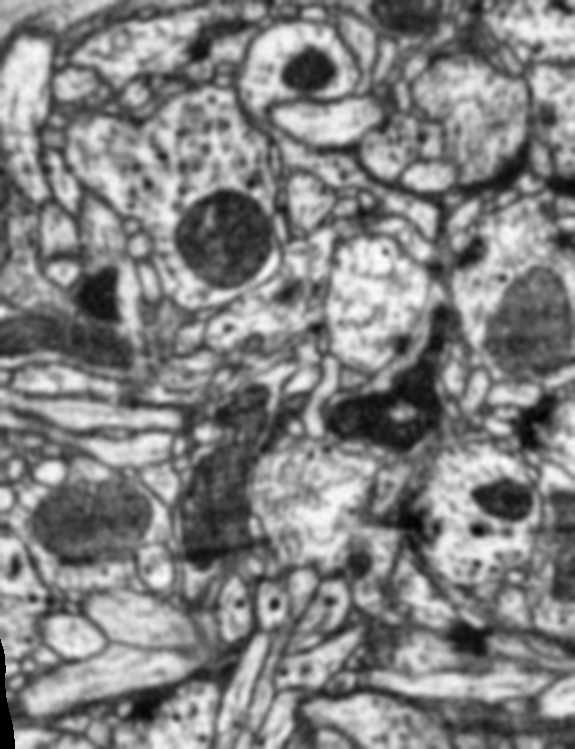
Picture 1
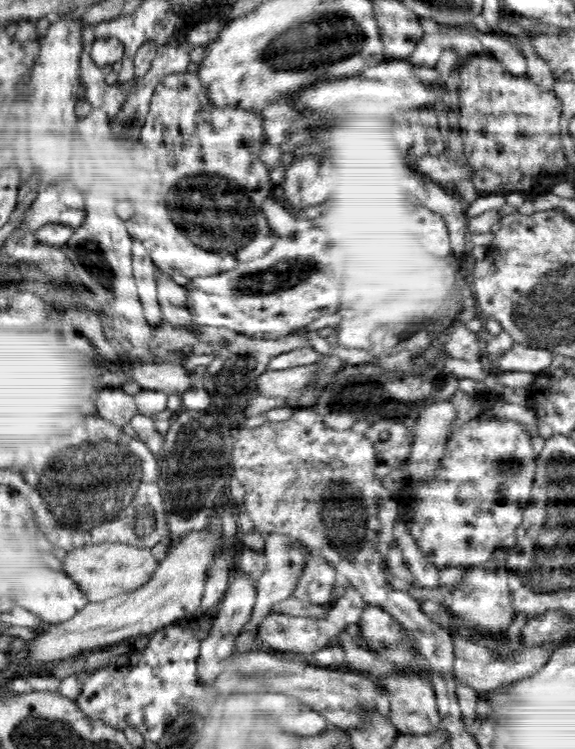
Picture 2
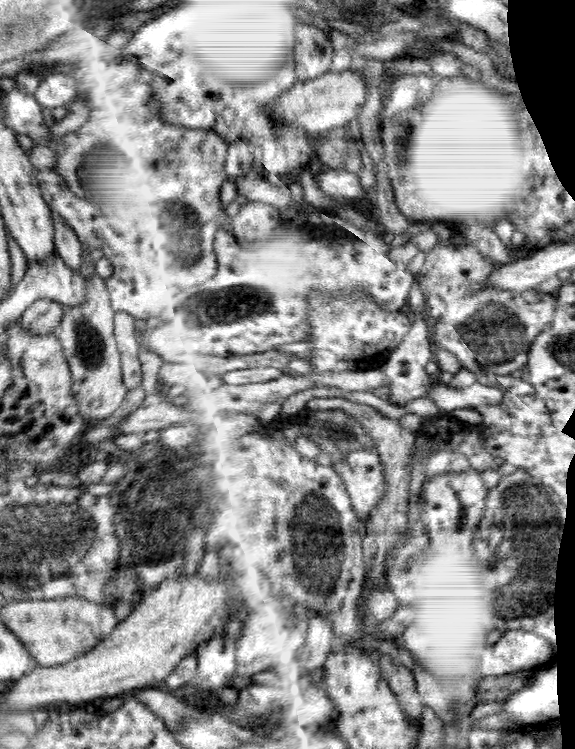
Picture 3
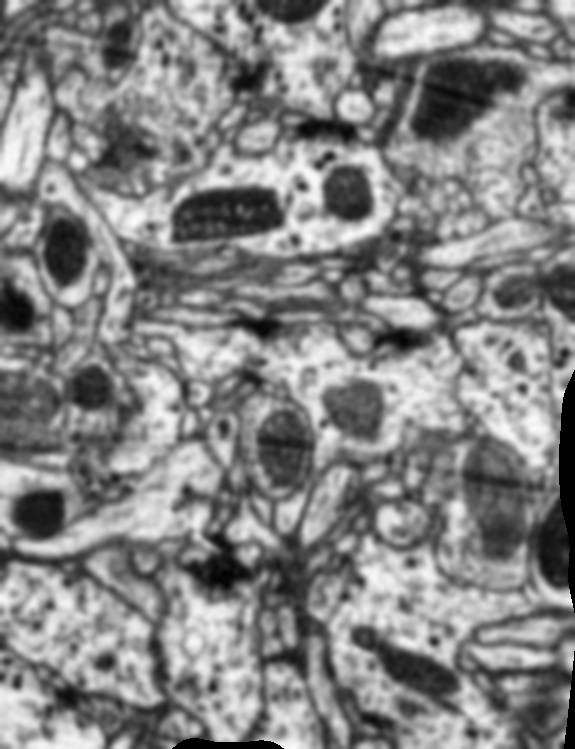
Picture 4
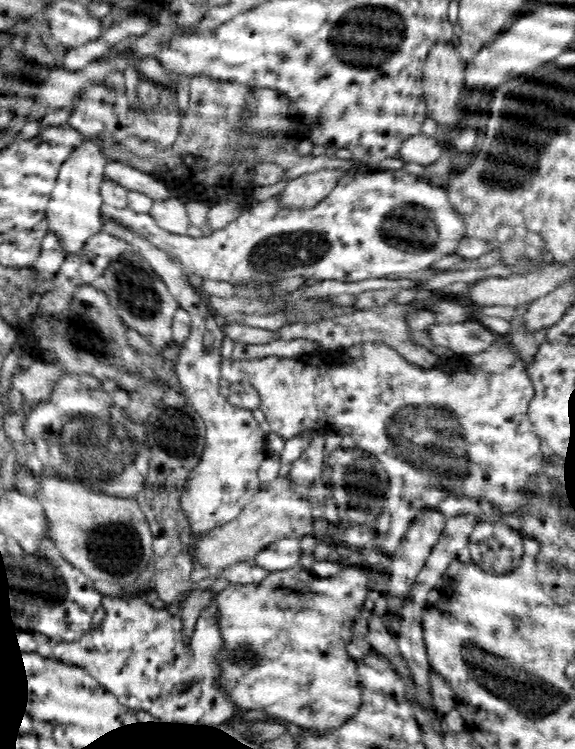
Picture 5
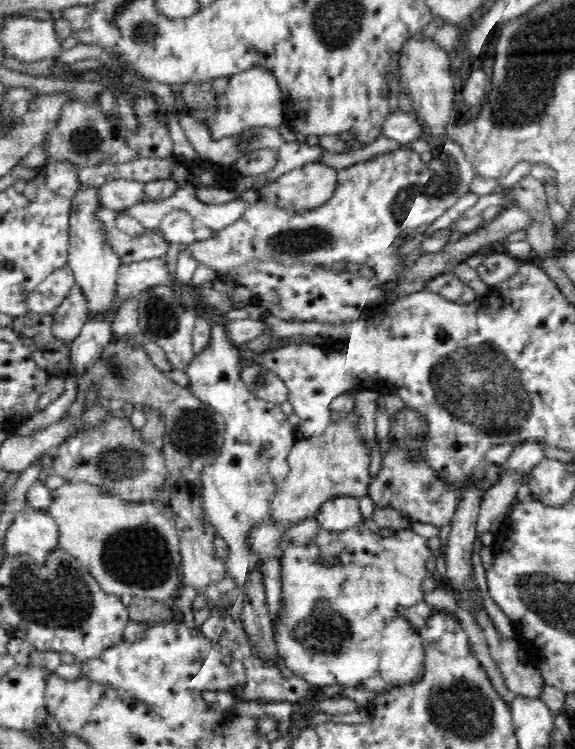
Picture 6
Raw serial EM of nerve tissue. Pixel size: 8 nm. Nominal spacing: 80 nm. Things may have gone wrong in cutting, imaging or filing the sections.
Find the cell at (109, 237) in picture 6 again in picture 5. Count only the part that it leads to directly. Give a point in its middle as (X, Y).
(371, 224)

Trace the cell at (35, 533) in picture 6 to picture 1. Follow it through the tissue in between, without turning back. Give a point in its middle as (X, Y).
(72, 637)

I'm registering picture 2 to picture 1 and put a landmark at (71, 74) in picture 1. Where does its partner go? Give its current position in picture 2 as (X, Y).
(102, 41)

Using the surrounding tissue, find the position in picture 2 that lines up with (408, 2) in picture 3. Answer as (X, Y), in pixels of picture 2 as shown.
(490, 1)

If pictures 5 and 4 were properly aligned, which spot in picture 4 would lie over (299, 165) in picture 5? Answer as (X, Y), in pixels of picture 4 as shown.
(236, 121)

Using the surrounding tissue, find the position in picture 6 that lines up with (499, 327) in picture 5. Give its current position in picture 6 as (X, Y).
(526, 254)

